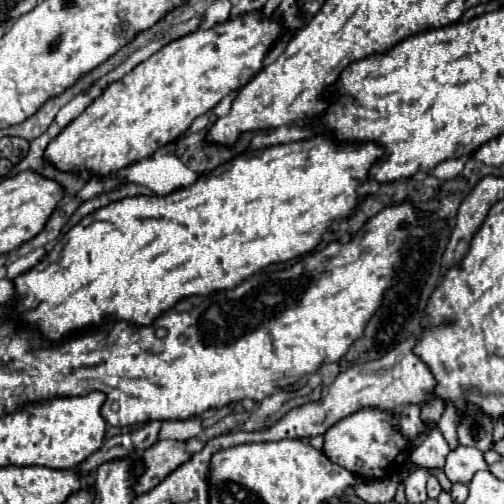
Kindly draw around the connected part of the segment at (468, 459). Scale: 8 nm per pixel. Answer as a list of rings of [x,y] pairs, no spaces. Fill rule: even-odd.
[[[456,446],[446,456],[444,474],[448,476],[450,482],[464,482],[464,484],[468,484],[470,478],[478,470],[486,470],[486,468],[488,468],[488,464],[484,460],[484,452],[480,452],[478,448]]]

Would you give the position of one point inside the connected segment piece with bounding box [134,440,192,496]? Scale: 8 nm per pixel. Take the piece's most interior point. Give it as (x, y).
(165, 456)

